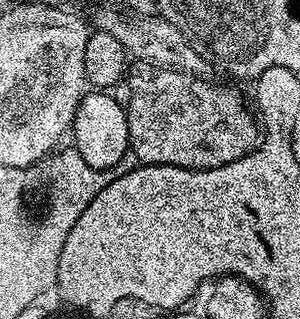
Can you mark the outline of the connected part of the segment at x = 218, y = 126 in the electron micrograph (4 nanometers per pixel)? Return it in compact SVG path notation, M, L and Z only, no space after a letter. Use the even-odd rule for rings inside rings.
M147 64L137 65L137 70L133 69L127 75L126 87L128 86L128 102L126 98L126 109L128 112L128 144L131 153L136 153L136 162L146 166L177 166L187 170L209 170L230 164L242 156L246 156L254 149L258 142L258 122L253 111L242 106L238 95L232 90L227 90L224 86L211 86L211 81L197 78L195 74L184 74L181 70L166 70Z

